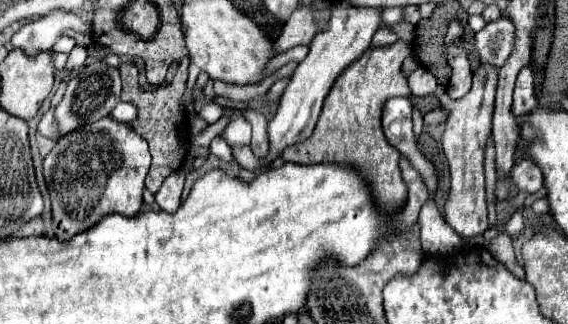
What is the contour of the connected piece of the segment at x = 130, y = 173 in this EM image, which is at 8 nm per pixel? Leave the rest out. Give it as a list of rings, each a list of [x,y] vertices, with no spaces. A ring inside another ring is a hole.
[[[111,117],[99,119],[87,129],[77,129],[67,137],[61,137],[51,153],[43,161],[43,175],[51,193],[51,213],[53,213],[53,233],[59,241],[69,241],[73,235],[95,227],[105,215],[119,213],[133,217],[143,207],[145,177],[151,167],[151,155],[147,141],[143,141],[127,123],[117,123]]]

